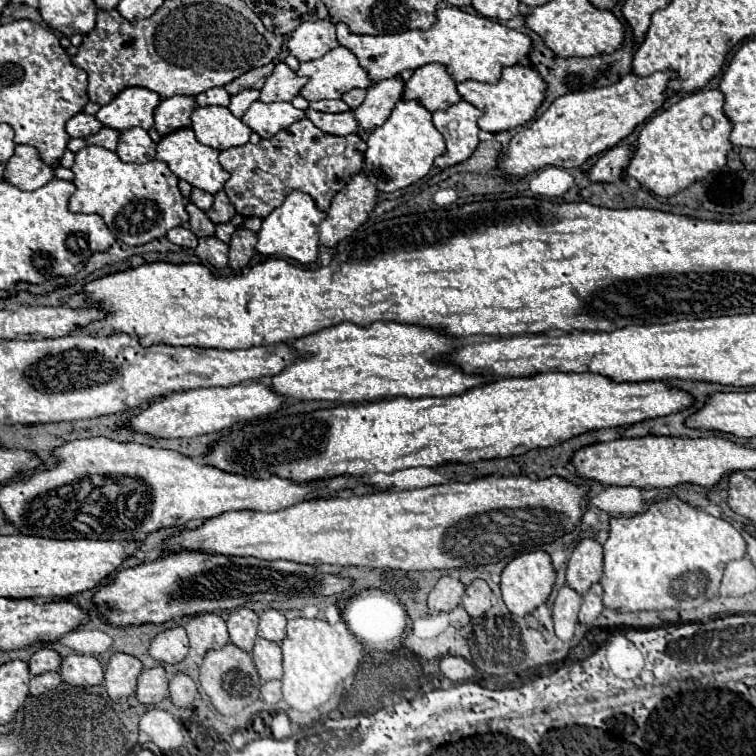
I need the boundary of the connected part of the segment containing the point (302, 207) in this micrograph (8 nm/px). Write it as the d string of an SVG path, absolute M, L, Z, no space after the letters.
M301 191L289 193L285 203L277 209L273 209L261 223L261 229L257 233L259 241L255 245L257 253L267 257L287 257L295 259L303 265L317 261L319 255L319 241L317 241L317 227L325 219L325 213L315 207L315 201Z

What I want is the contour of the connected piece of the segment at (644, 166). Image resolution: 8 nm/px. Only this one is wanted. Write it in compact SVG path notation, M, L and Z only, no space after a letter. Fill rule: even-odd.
M701 89L689 93L669 109L655 113L643 125L637 137L637 147L623 173L655 195L675 195L687 189L691 183L701 181L709 173L725 167L727 153L733 147L729 133L731 121L723 113L723 93L719 89ZM705 115L713 119L713 127L709 131L701 127L701 119Z

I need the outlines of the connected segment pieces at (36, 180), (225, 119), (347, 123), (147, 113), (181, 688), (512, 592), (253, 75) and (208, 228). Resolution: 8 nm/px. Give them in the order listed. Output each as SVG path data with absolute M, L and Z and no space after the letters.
M17 145L13 157L5 165L5 179L21 191L33 191L53 179L53 169L39 159L33 147Z
M197 107L191 115L191 129L201 145L225 151L249 141L251 129L237 117L231 115L227 107Z
M307 109L305 117L317 129L321 129L327 135L351 135L351 133L357 133L357 123L355 123L351 111L345 111L345 113L321 113L321 111Z
M129 87L121 91L109 105L103 105L95 117L109 129L125 131L131 127L141 127L149 131L153 127L153 111L159 101L159 95L149 89Z
M177 673L169 681L169 697L175 707L179 709L191 709L193 701L197 697L197 687L193 679L185 673Z
M531 551L515 557L507 563L507 567L501 573L501 595L507 605L507 609L513 615L529 615L537 609L537 605L545 603L551 595L551 589L555 585L555 569L551 565L551 559L545 551Z
M269 63L265 67L257 67L253 71L247 71L245 75L233 79L233 83L225 85L225 91L229 91L229 95L237 95L243 89L261 89L265 83L265 77L273 71L275 63Z
M189 203L185 209L189 213L189 225L191 225L189 229L195 233L195 237L213 237L215 235L215 225L209 221L209 217L199 207Z

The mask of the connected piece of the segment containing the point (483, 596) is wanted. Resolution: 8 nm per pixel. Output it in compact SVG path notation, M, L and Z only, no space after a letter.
M475 579L465 589L463 607L471 617L481 617L491 609L491 589L483 579Z

